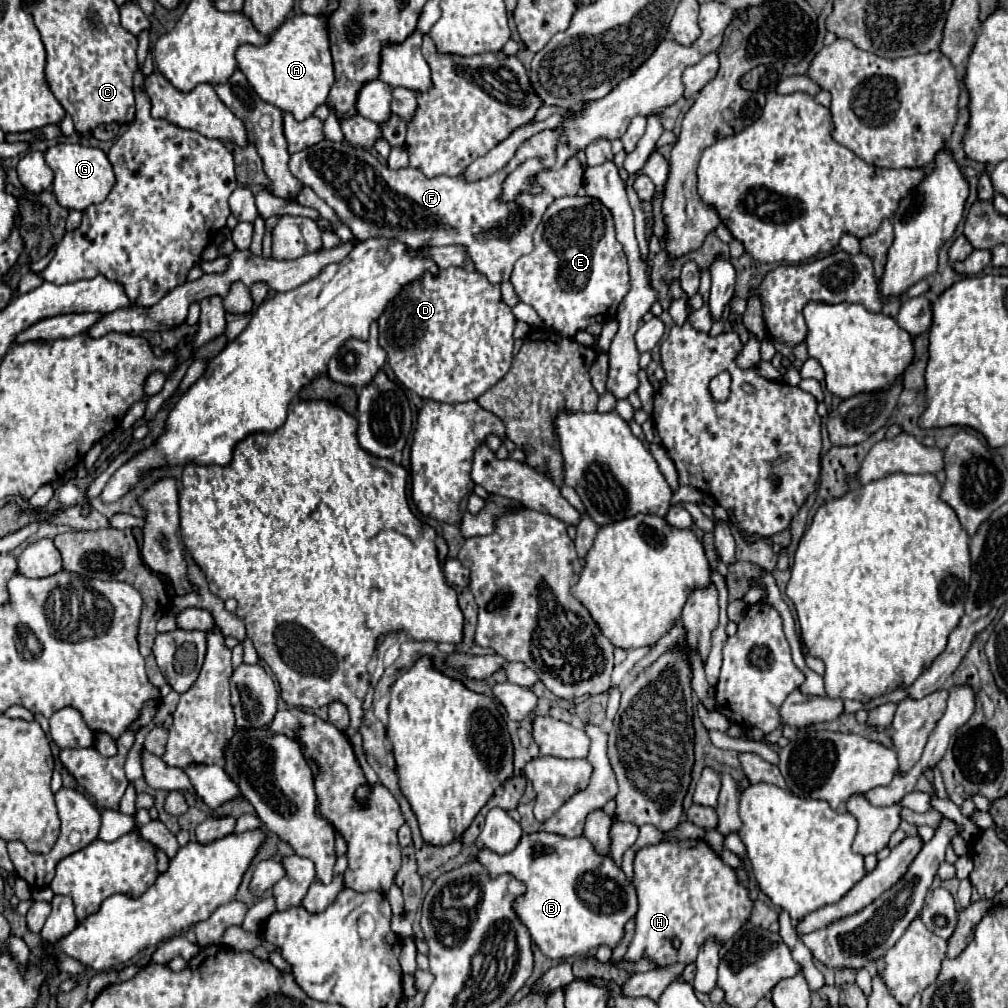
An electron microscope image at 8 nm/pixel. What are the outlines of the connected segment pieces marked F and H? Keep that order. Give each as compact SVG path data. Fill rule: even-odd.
M542 130L528 138L502 170L474 182L468 182L464 174L426 178L414 168L390 170L368 150L352 146L346 140L322 140L302 152L292 154L290 172L304 186L310 186L358 240L390 238L410 248L448 244L462 246L466 248L476 270L490 282L500 284L510 278L514 262L534 250L532 236L546 208L562 196L574 196L584 184L586 166L578 160L578 156L568 158L564 166L556 166L558 140L558 130ZM528 158L538 158L544 166L544 170L534 176L534 182L542 188L542 192L522 192L514 202L502 202L500 196L504 180Z
M664 840L640 848L634 858L634 886L638 892L636 936L624 958L648 956L658 966L694 962L708 938L724 944L748 922L754 908L736 870L726 866L704 840ZM674 938L680 940L678 948L672 944Z

